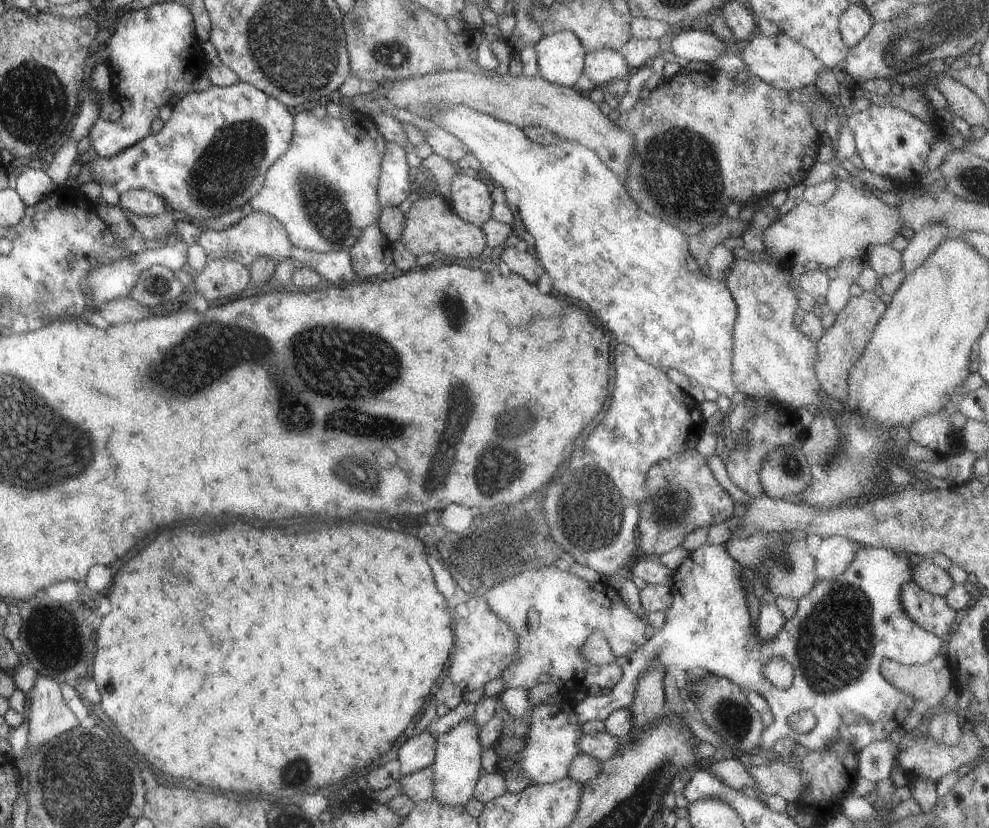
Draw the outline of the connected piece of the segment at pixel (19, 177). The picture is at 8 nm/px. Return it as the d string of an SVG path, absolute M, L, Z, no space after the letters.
M23 167L16 173L15 192L25 206L33 206L47 198L56 185L45 174L44 168L29 169Z

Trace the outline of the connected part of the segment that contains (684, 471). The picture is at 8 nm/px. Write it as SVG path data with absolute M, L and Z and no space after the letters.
M695 448L682 450L652 464L645 474L645 488L651 498L641 504L637 523L637 550L660 556L681 545L683 538L695 528L711 526L733 517L734 500L711 474L705 458Z

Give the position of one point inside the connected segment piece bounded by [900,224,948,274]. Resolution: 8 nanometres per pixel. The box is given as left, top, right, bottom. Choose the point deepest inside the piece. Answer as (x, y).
(920, 243)

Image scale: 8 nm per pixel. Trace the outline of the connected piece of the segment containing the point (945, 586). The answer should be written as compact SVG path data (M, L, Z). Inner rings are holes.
M929 559L912 566L911 580L918 584L921 590L939 596L944 596L954 585L947 571L933 565Z

